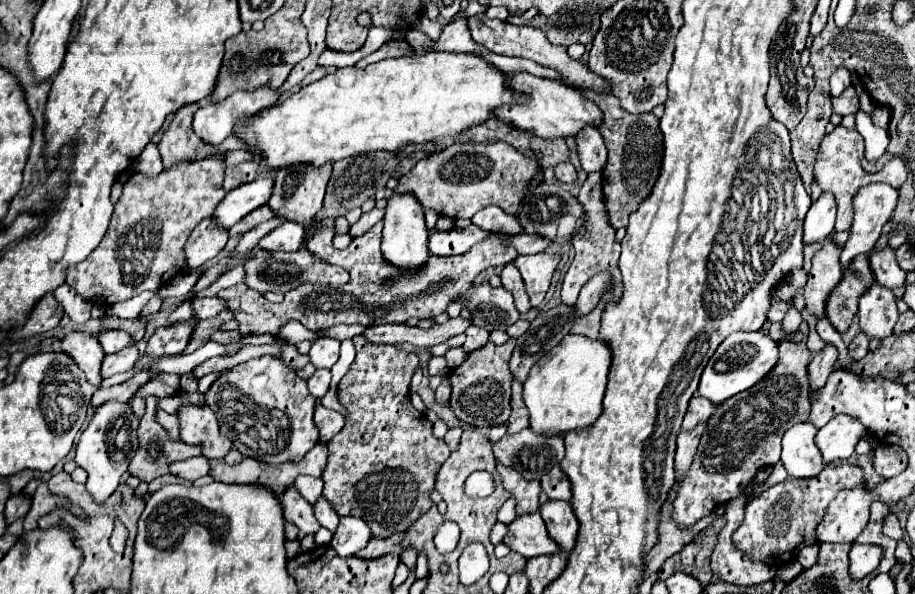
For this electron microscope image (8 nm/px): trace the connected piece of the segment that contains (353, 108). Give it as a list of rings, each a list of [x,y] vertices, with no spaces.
[[[429,52],[429,54],[423,54],[423,56],[417,56],[417,54],[411,54],[411,56],[401,56],[401,58],[385,58],[381,62],[375,62],[375,64],[369,64],[365,68],[339,68],[335,74],[327,74],[323,76],[321,80],[313,82],[313,84],[307,84],[303,86],[301,90],[293,92],[281,106],[273,106],[269,110],[265,110],[261,116],[249,116],[249,118],[243,118],[239,122],[239,126],[235,128],[235,136],[243,138],[249,146],[251,146],[251,152],[255,148],[259,148],[259,154],[265,158],[267,166],[269,168],[285,168],[285,166],[291,166],[291,164],[299,164],[299,162],[305,162],[305,164],[313,164],[313,166],[321,166],[325,162],[337,162],[337,160],[343,160],[347,156],[353,156],[353,154],[361,154],[361,152],[375,152],[375,150],[399,150],[407,144],[421,144],[421,142],[429,142],[429,140],[437,140],[437,138],[457,138],[463,130],[469,130],[477,124],[483,124],[485,120],[489,120],[489,116],[493,116],[493,110],[499,108],[501,104],[525,104],[525,100],[529,100],[529,96],[523,96],[521,92],[513,90],[513,88],[507,88],[505,86],[505,74],[503,70],[499,70],[495,64],[487,62],[481,54],[455,54],[455,52]]]

